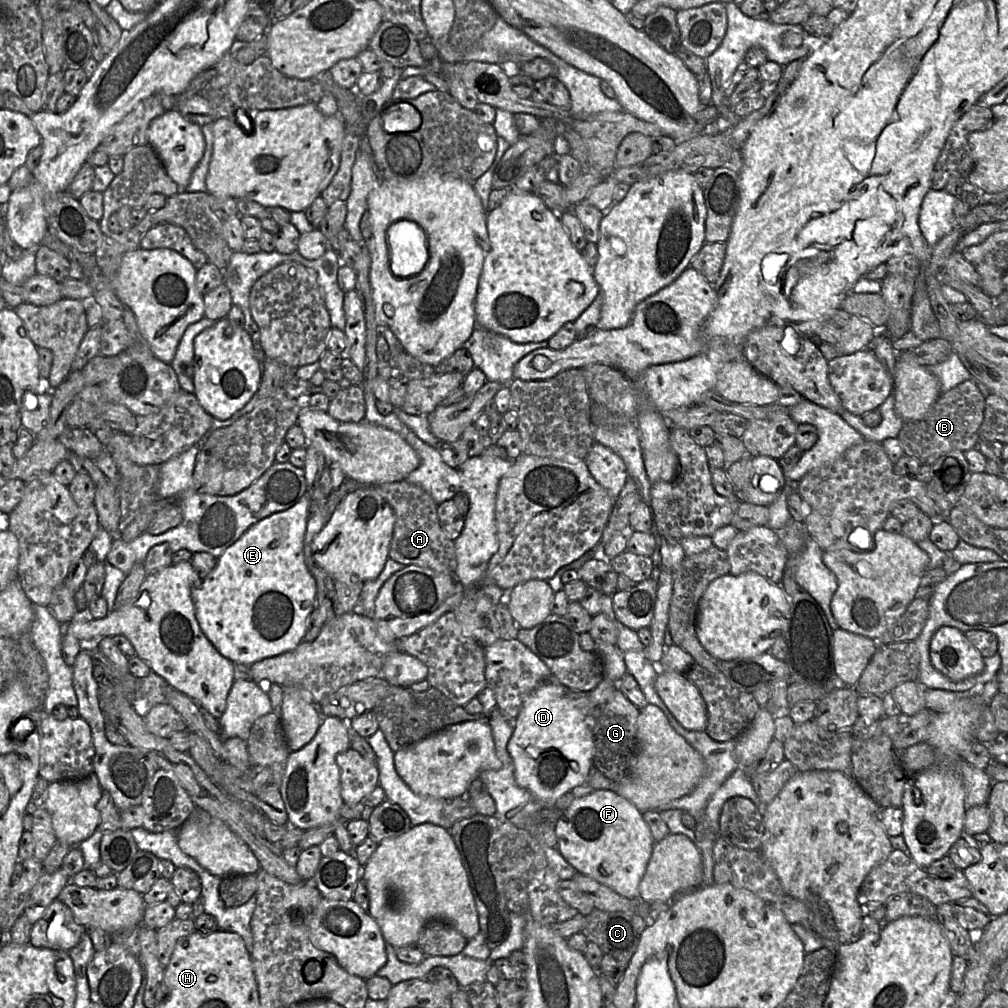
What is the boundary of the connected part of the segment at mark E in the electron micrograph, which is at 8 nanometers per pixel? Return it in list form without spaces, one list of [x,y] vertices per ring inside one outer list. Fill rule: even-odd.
[[[306,491],[290,508],[252,525],[217,558],[215,568],[202,580],[195,594],[195,615],[200,629],[217,651],[238,667],[291,651],[303,641],[308,616],[316,605],[316,581],[305,564],[303,552],[310,499]]]

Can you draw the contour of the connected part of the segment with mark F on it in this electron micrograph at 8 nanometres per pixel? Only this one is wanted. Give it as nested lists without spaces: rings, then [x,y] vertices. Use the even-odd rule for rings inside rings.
[[[594,790],[575,799],[555,822],[557,850],[577,872],[595,879],[629,898],[639,897],[639,884],[651,858],[655,841],[638,810],[610,790]]]

